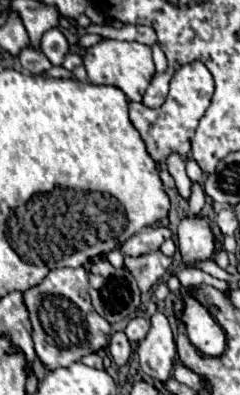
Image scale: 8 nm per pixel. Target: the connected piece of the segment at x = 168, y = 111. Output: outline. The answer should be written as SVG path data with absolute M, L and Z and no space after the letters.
M191 62L191 64L181 66L175 72L175 76L171 80L171 88L169 88L167 100L165 100L165 104L159 110L147 108L147 106L137 104L137 102L131 102L129 104L131 120L133 120L135 128L139 130L143 142L147 144L149 154L153 156L153 160L157 164L165 162L165 152L169 152L169 148L177 148L177 152L181 152L181 156L187 158L189 140L191 140L191 136L193 136L193 132L195 132L201 116L205 114L205 110L211 104L213 88L215 88L213 86L213 76L205 68L205 64Z

